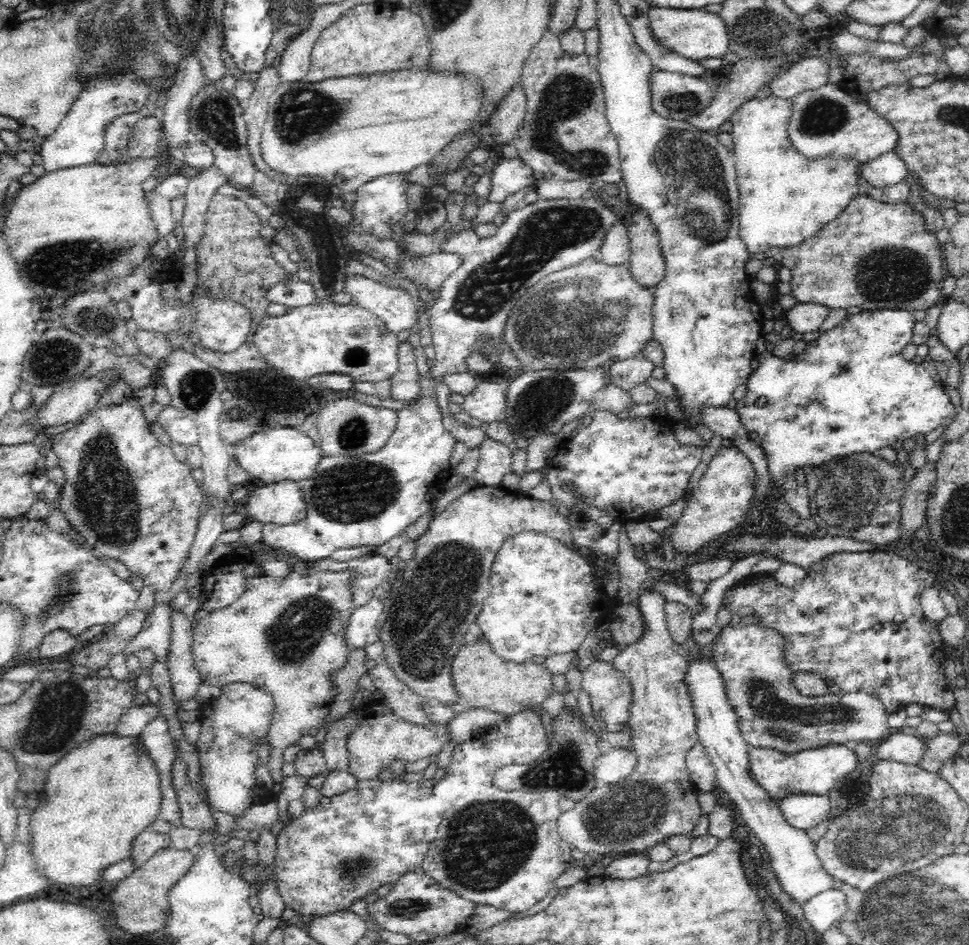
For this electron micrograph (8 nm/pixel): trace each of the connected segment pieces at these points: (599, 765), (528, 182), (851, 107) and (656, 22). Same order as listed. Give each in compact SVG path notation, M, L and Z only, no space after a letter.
M612 748L596 759L593 775L600 785L616 786L633 771L636 761L637 756L632 749Z
M504 158L498 160L491 173L491 190L487 198L490 202L504 202L508 196L530 188L536 178L534 169L520 158Z
M827 82L816 90L808 90L800 96L796 96L792 104L792 116L790 116L789 134L791 134L794 147L808 157L824 157L826 155L840 155L842 157L856 157L866 163L882 156L885 152L894 151L898 144L899 133L892 123L872 110L868 104L851 98L839 89L839 84Z
M649 5L647 28L655 42L665 50L692 60L723 58L728 52L728 35L724 21L719 14L702 10L676 10Z

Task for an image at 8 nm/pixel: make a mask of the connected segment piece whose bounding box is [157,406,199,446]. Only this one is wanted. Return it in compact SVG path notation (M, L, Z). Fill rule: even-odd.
M168 406L159 413L157 421L164 427L174 442L188 446L199 440L197 424Z

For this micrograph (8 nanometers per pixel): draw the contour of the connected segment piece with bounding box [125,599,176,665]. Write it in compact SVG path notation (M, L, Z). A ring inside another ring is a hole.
M172 599L154 603L148 618L150 626L141 630L125 647L126 654L134 654L136 649L150 649L155 654L155 660L168 664L172 642L172 615L175 610Z

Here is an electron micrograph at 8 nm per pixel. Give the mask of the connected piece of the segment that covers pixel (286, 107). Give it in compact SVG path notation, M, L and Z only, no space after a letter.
M429 67L425 70L396 70L392 74L374 74L360 78L359 76L348 76L346 78L330 78L322 82L308 82L306 80L284 83L283 81L276 87L270 95L269 108L266 114L265 128L261 137L261 154L263 160L274 172L284 174L291 181L297 177L320 177L328 183L333 183L342 193L343 197L352 198L356 194L357 188L364 183L372 182L376 178L392 174L407 174L420 164L427 162L436 156L454 136L460 136L466 130L478 128L477 112L481 105L481 86L479 82L464 80L461 76L446 76L445 74L433 74Z

